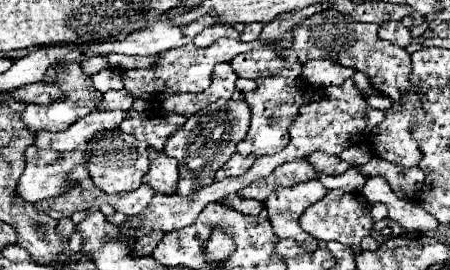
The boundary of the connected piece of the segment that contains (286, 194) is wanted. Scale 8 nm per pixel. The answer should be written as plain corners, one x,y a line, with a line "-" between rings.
310,180
306,184
298,184
292,188
278,188
266,200
264,206
268,210
270,224
280,238
294,238
300,248
306,252
318,248
318,240
310,238
300,224
300,214
326,196
326,188
320,180

